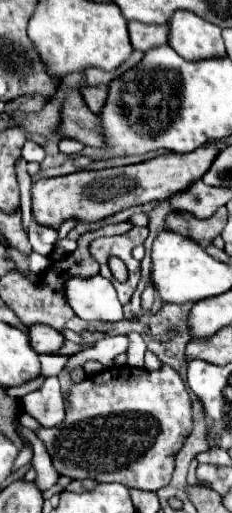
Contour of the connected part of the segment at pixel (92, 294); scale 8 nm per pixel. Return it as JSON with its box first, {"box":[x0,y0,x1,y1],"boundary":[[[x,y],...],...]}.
{"box":[66,274,122,320],"boundary":[[[96,274],[92,278],[72,278],[66,284],[66,300],[82,320],[122,320],[122,304],[110,280]]]}

